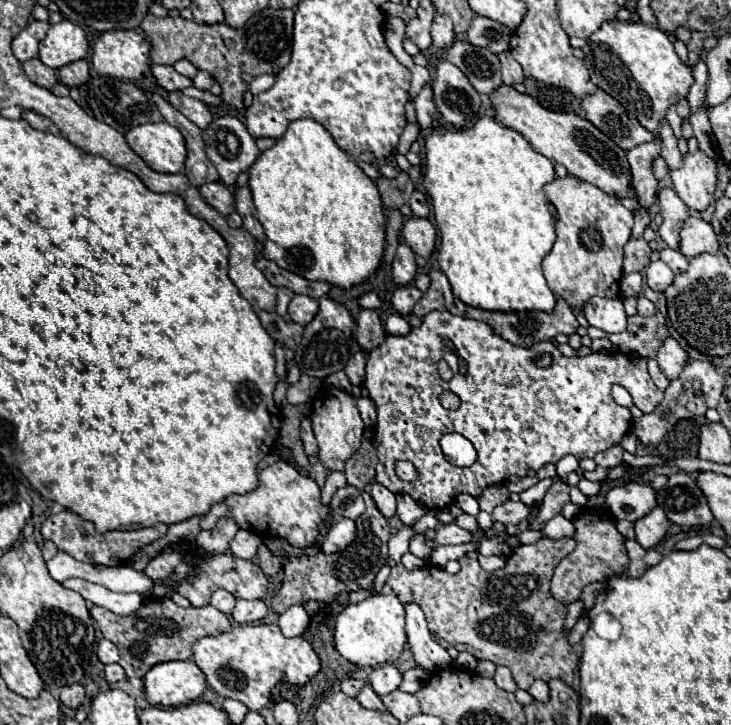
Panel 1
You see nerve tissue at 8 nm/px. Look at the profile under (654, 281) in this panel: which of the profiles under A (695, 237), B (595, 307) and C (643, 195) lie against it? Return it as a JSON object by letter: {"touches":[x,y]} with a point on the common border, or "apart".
{"A":"apart","B":"apart","C":"apart"}

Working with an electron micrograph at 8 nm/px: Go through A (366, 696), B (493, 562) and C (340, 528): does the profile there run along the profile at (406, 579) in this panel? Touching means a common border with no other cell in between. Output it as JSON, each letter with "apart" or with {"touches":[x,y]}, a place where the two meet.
{"A":"apart","B":{"touches":[488,570]},"C":"apart"}

